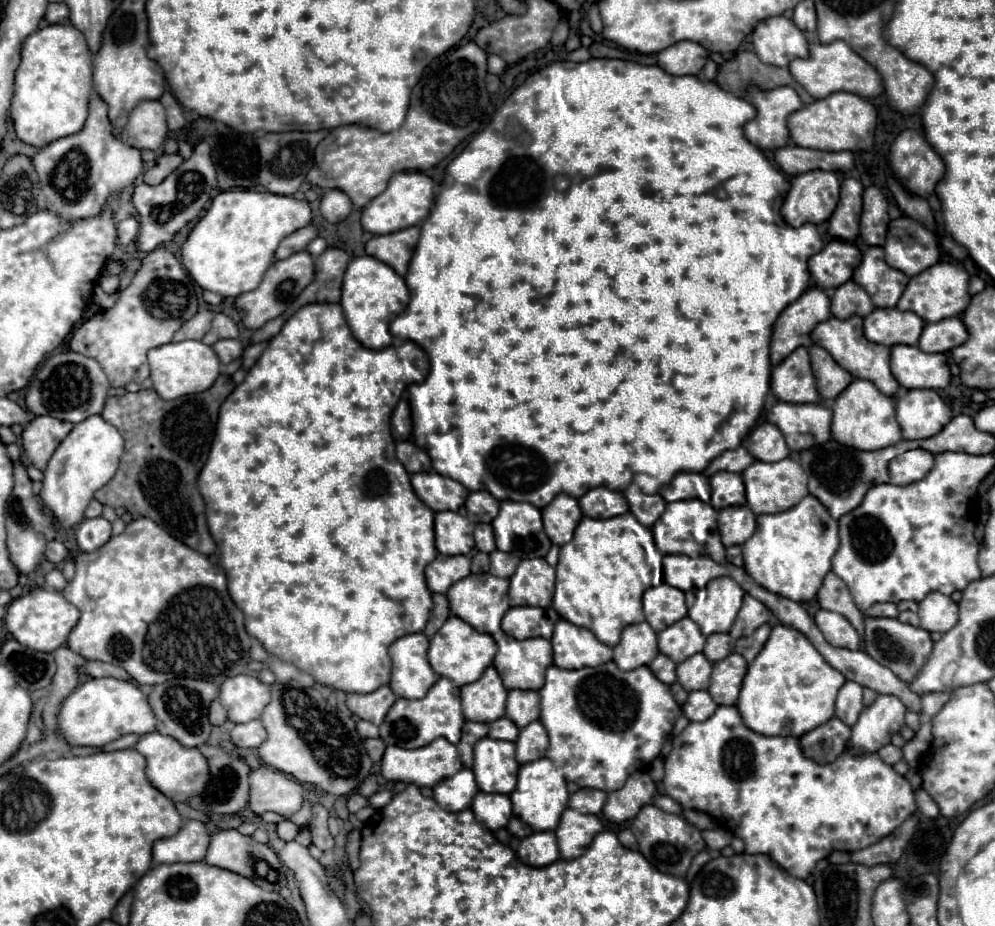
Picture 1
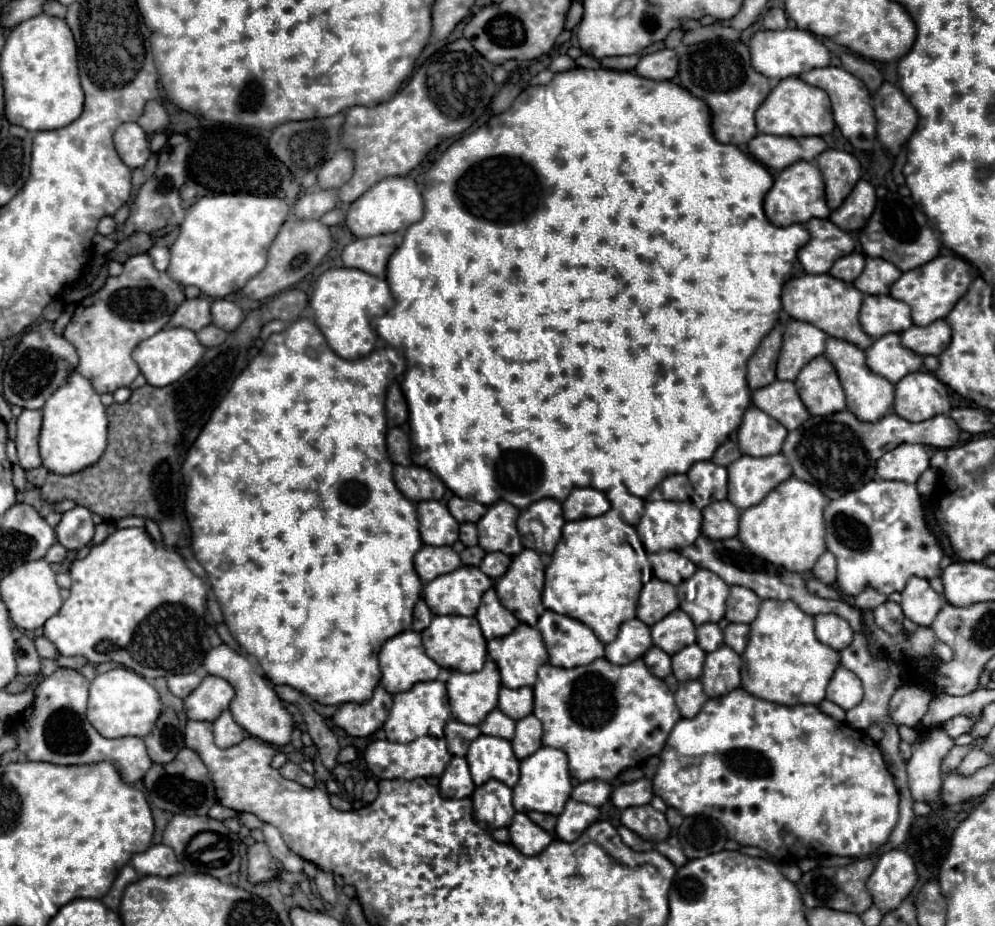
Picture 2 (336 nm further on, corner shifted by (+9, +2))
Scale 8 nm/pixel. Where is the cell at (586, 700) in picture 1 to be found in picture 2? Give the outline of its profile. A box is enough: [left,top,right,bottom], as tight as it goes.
[533,659,681,781]

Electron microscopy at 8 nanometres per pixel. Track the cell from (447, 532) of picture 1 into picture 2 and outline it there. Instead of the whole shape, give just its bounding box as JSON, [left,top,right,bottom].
[417,501,459,545]

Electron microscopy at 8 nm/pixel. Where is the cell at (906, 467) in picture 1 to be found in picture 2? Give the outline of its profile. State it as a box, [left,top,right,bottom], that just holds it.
[877,443,929,483]

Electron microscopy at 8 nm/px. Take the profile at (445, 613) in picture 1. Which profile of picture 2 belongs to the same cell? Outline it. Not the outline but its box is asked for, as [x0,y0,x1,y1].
[413,599,431,631]

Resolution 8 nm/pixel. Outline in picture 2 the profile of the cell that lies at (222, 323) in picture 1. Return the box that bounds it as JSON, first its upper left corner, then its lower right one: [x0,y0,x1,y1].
[211,299,243,331]

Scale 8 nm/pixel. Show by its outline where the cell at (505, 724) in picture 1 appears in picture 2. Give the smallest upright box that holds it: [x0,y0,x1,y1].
[479,709,515,739]

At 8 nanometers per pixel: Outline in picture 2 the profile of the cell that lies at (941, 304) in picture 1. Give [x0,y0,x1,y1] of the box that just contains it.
[891,255,979,325]

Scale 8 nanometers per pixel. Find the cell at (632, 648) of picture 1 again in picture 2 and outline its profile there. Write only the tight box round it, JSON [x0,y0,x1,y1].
[605,621,651,665]

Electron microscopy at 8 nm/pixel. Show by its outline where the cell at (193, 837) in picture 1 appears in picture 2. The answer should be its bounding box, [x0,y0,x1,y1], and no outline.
[131,845,183,877]

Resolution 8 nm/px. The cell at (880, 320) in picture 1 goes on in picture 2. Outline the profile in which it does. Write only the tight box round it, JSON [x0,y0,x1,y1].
[859,295,913,339]

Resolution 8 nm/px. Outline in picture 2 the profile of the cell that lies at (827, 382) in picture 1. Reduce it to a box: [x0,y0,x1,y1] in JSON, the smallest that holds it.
[795,355,847,415]

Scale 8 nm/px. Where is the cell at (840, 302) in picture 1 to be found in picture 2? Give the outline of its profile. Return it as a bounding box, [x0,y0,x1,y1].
[829,251,865,281]

